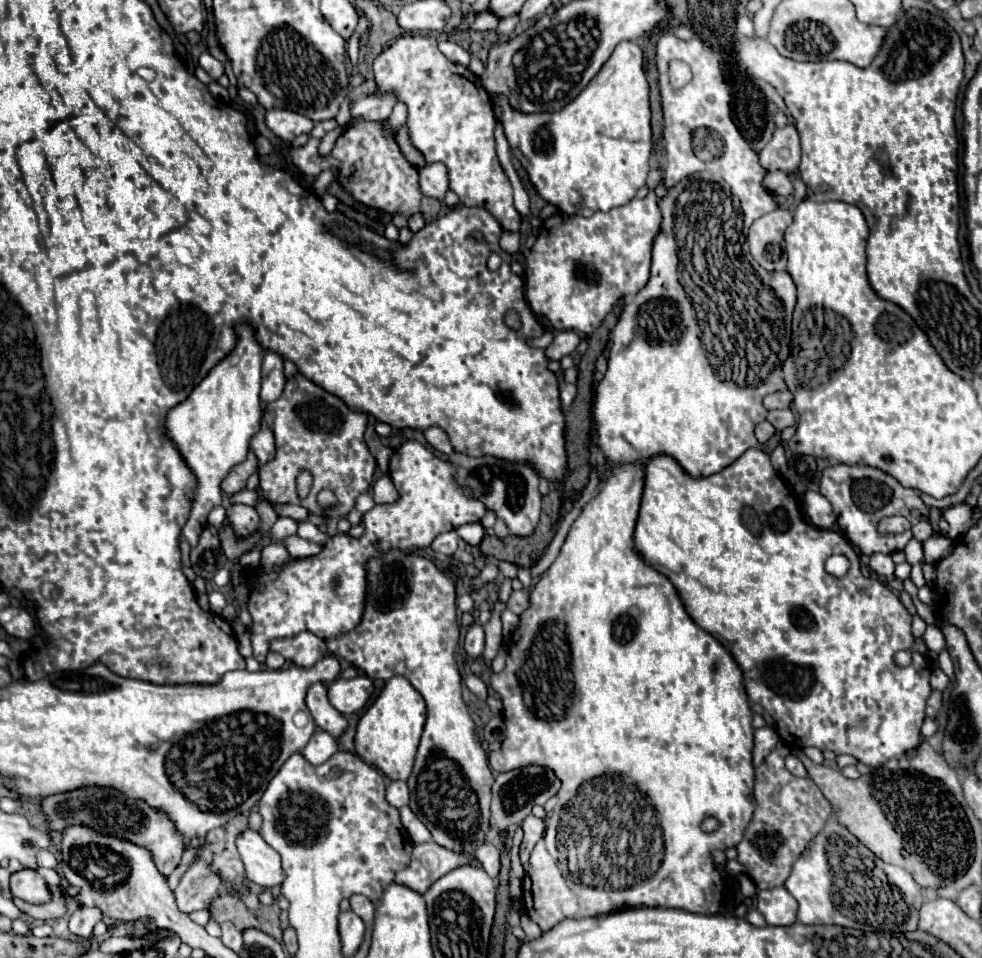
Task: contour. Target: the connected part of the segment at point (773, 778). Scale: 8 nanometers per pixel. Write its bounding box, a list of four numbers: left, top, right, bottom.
[737,744,831,890]

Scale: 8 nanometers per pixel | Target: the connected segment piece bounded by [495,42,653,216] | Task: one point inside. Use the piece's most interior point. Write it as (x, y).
(593, 155)

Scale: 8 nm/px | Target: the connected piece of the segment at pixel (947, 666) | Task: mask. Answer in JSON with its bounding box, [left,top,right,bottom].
[939,650,955,682]

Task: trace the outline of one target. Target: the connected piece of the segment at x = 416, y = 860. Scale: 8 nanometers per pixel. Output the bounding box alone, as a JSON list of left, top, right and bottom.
[395,842,467,894]

